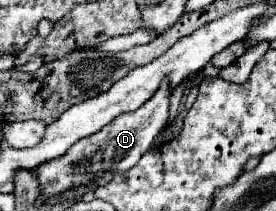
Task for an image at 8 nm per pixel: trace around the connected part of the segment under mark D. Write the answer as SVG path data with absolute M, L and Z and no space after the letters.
M164 77L164 81L160 83L160 89L134 113L124 113L120 117L116 117L112 123L108 123L104 129L100 129L98 133L80 139L76 145L72 145L72 149L56 159L56 161L48 161L48 165L40 165L40 169L36 169L38 181L40 181L40 193L42 195L60 195L70 187L100 187L106 185L116 169L128 171L132 169L138 159L150 149L154 137L168 125L170 119L170 95L172 89L168 85L168 77Z

